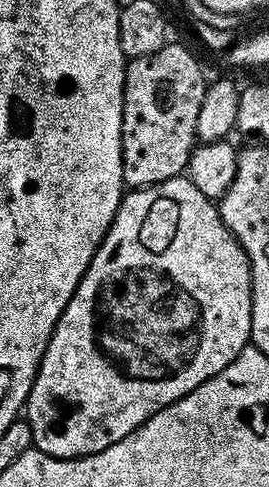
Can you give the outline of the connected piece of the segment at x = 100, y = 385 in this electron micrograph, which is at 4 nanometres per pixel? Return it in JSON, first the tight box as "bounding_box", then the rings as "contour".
{"bounding_box":[24,176,252,458],"contour":[[[179,176],[172,180],[164,180],[155,186],[140,186],[123,193],[122,203],[118,206],[116,216],[80,284],[76,284],[76,292],[72,292],[72,300],[64,308],[52,336],[48,340],[48,348],[42,357],[36,380],[26,398],[24,407],[25,421],[29,422],[34,437],[34,446],[44,451],[50,458],[83,458],[89,454],[108,448],[108,444],[116,444],[116,440],[124,440],[128,432],[140,428],[160,408],[168,408],[176,400],[188,396],[204,380],[212,380],[216,372],[224,372],[232,360],[250,342],[252,328],[252,280],[250,279],[250,261],[244,248],[234,238],[232,231],[224,224],[217,205],[196,184],[192,184],[189,176]]]}

